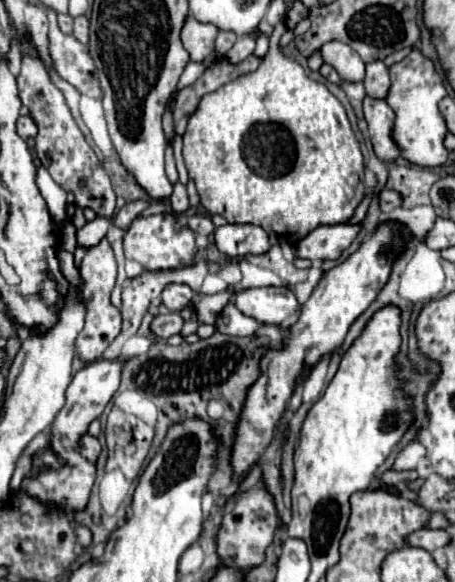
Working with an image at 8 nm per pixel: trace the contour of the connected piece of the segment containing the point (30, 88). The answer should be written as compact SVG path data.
M31 42L25 44L25 56L21 64L21 74L17 76L19 98L23 106L29 108L29 116L35 120L39 132L35 136L35 152L41 164L47 168L51 178L67 192L73 192L75 204L79 208L91 208L99 218L111 218L115 212L115 194L107 172L103 170L97 154L87 144L85 136L77 128L63 94L53 86L47 68L35 56Z

